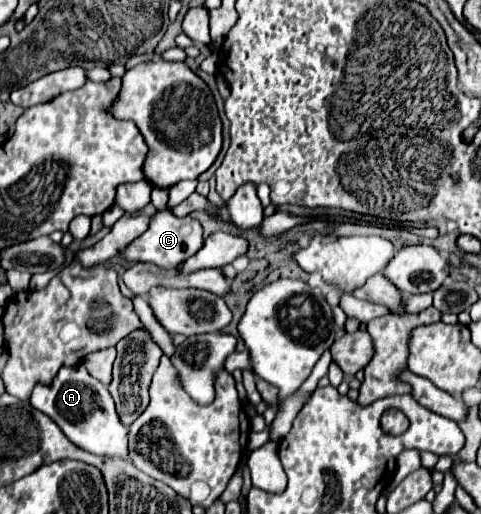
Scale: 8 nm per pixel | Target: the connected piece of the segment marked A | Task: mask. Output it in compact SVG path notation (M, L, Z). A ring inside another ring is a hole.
M82 363L74 367L62 367L54 377L54 381L48 385L36 385L30 395L30 403L34 405L34 409L46 413L62 429L62 433L80 449L102 457L116 457L126 461L130 459L128 457L130 429L120 421L108 385L92 377Z

